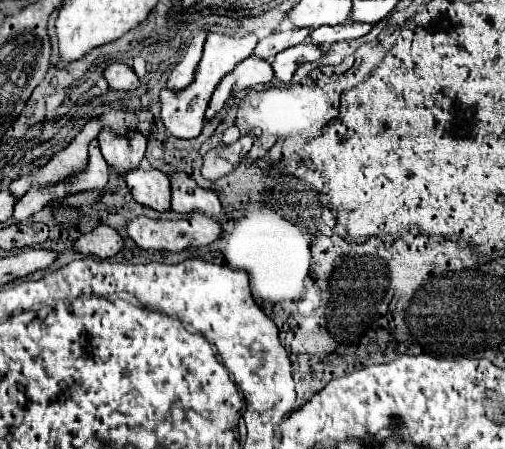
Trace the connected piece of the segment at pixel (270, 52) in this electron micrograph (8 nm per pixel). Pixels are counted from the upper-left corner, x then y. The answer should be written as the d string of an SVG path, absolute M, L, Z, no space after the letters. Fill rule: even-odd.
M286 29L286 31L276 31L264 39L258 41L256 49L254 49L254 57L258 59L272 59L276 53L280 53L282 49L300 45L306 41L306 37L310 35L308 29Z

